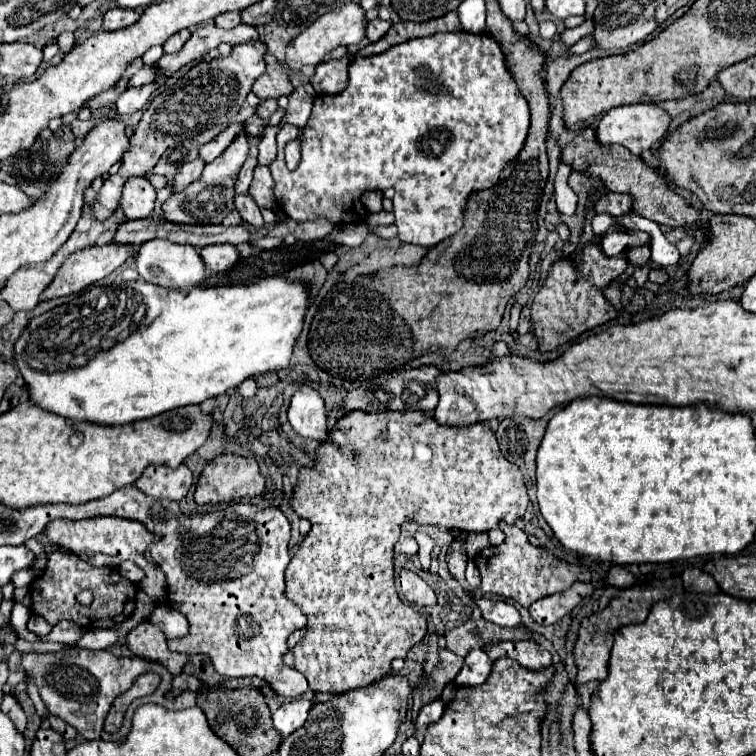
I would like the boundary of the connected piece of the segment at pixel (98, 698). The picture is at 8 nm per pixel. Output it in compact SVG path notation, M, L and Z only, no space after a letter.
M66 649L66 651L56 651L56 653L28 653L28 655L22 655L22 665L24 665L26 673L34 677L34 681L40 689L40 697L42 697L44 705L48 707L48 711L52 715L60 717L62 721L66 721L68 725L76 727L78 733L84 739L104 739L104 741L114 739L110 733L104 731L104 719L106 719L114 699L118 695L126 693L132 687L132 683L144 673L158 673L160 685L152 695L132 701L132 705L130 705L130 709L126 711L126 717L124 717L124 729L118 731L120 739L124 739L130 733L132 715L134 715L136 707L140 707L144 703L162 705L168 711L188 709L188 707L196 705L196 693L192 693L192 691L184 691L174 701L168 701L164 697L164 693L170 687L172 675L168 673L168 669L164 669L164 665L154 663L154 661L146 661L146 659L140 659L140 657L126 657L124 659L124 657L114 657L110 651Z

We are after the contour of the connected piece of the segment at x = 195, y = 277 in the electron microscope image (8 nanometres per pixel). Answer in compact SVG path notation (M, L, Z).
M152 239L140 245L136 257L136 269L144 281L150 281L168 289L196 289L206 285L206 265L192 245L178 245L164 239Z

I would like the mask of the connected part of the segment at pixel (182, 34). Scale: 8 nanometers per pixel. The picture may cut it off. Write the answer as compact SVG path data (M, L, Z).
M188 29L174 33L174 35L164 43L164 53L176 53L188 39L190 39L190 31L188 31Z

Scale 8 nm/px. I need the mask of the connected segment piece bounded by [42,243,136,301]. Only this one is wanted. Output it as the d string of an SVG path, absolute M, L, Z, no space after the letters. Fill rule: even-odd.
M94 245L80 251L74 251L56 273L54 281L42 293L42 301L64 297L72 293L80 293L82 289L90 287L92 283L104 279L112 271L116 271L134 251L132 245Z

